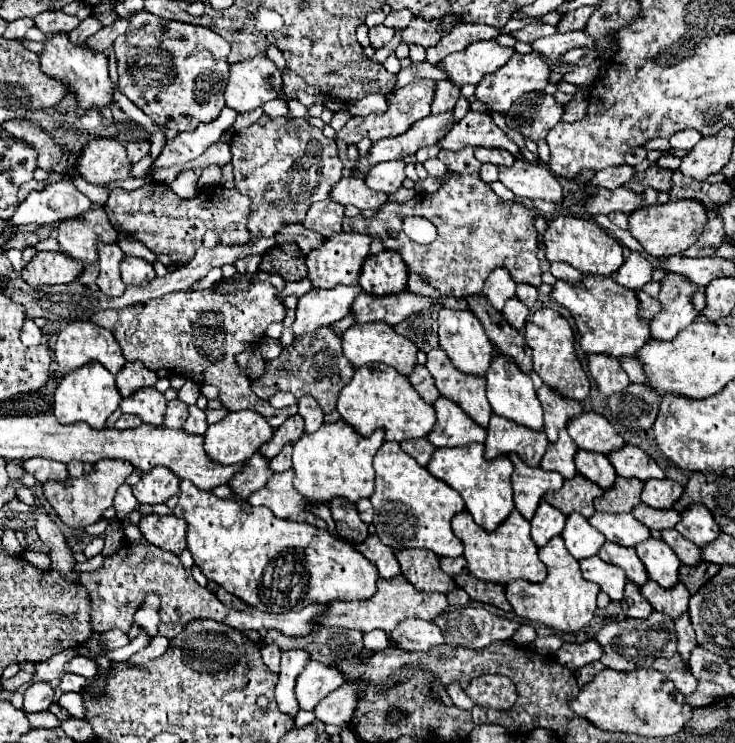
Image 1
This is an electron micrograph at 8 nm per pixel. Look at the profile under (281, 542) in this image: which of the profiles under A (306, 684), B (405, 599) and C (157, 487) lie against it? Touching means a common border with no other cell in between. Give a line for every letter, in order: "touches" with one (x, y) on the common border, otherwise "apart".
A: apart
B: touches (358, 599)
C: touches (179, 487)

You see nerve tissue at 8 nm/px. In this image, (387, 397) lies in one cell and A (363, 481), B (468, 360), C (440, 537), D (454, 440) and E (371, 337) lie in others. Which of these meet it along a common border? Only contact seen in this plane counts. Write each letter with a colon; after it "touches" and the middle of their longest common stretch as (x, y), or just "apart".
A: touches (364, 434)
B: apart
C: touches (393, 440)
D: touches (435, 421)
E: touches (385, 364)

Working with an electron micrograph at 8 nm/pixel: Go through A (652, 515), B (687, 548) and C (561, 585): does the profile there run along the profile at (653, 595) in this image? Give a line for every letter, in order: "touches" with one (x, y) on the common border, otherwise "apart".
A: apart
B: apart
C: apart

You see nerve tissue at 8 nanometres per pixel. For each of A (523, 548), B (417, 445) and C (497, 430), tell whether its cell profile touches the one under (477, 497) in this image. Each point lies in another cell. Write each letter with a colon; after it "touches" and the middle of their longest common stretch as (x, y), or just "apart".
A: touches (483, 527)
B: touches (431, 457)
C: touches (491, 459)

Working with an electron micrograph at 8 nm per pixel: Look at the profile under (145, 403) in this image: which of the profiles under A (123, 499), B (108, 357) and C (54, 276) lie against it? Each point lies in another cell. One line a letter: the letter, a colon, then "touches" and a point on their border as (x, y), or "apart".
A: apart
B: apart
C: apart

